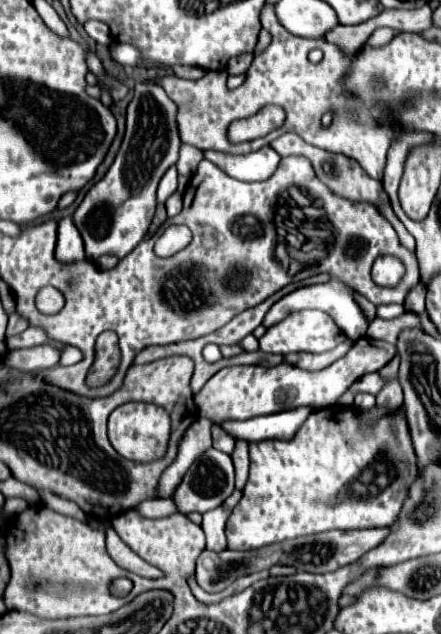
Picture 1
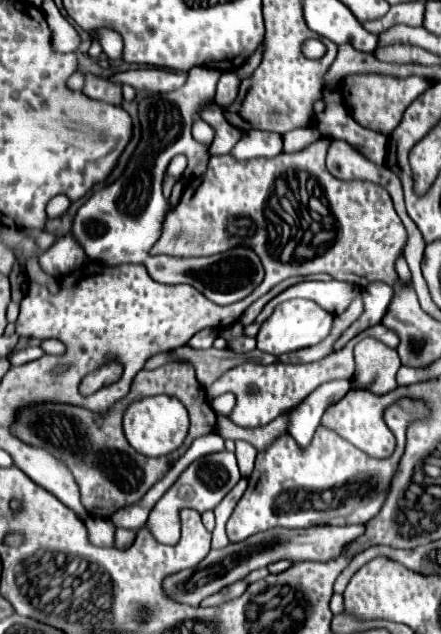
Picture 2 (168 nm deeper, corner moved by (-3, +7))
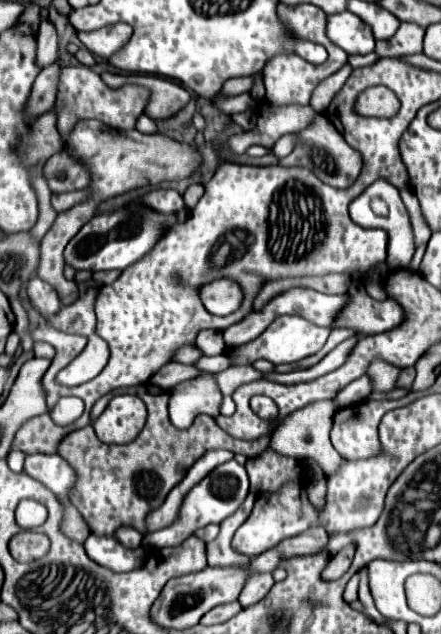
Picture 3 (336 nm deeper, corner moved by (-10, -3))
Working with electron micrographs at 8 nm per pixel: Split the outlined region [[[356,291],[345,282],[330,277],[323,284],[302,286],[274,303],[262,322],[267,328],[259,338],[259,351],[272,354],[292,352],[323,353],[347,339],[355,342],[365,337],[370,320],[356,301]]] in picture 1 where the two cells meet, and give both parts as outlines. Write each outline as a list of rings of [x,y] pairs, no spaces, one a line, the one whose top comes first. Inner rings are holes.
[[[330,277],[328,282],[324,282],[323,284],[318,283],[312,284],[311,286],[302,286],[286,294],[281,300],[274,303],[270,307],[270,310],[268,310],[268,313],[266,313],[262,325],[268,329],[270,326],[282,322],[282,320],[287,318],[292,312],[316,309],[328,314],[328,316],[334,320],[336,327],[340,328],[340,331],[347,336],[347,339],[351,339],[351,341],[355,342],[365,337],[368,324],[371,322],[366,318],[366,314],[364,314],[364,310],[362,310],[360,304],[356,301],[354,294],[356,294],[355,290],[350,289],[345,282],[334,277]]]
[[[316,309],[300,310],[292,312],[282,322],[270,326],[262,338],[259,338],[259,351],[282,355],[292,352],[323,353],[333,350],[346,340],[347,336],[336,327],[328,314]]]

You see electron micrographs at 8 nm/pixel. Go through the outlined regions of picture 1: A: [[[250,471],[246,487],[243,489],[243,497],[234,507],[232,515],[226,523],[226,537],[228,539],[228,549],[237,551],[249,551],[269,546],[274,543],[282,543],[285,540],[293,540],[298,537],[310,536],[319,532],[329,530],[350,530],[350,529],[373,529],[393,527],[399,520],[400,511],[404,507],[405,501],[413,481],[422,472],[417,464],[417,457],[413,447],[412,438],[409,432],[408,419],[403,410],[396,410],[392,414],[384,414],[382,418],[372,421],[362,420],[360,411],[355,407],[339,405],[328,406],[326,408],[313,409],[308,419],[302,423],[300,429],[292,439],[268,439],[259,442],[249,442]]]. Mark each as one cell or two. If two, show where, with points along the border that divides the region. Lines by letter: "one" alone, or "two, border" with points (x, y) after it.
A: one

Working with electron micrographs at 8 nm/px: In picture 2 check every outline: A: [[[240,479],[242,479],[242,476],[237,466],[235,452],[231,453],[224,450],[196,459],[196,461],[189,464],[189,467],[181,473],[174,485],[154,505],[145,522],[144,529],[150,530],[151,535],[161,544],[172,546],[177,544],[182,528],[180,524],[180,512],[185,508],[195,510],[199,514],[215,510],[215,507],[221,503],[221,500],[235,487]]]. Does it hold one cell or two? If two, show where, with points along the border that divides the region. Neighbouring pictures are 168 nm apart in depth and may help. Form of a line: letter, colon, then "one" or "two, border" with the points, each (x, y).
A: one

